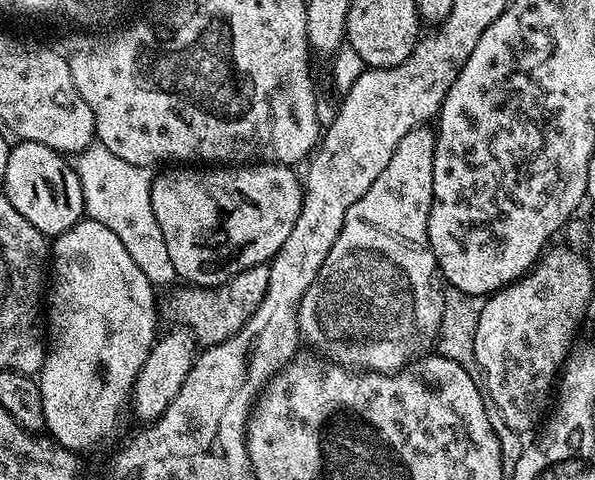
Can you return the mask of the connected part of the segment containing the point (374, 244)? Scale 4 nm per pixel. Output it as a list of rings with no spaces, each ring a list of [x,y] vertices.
[[[422,125],[411,129],[411,133],[407,133],[407,137],[403,137],[403,141],[399,141],[399,145],[395,145],[395,153],[391,157],[391,161],[387,161],[387,169],[383,169],[383,173],[379,173],[379,177],[375,177],[375,185],[371,185],[371,189],[367,189],[367,193],[363,193],[363,197],[359,197],[359,201],[355,201],[355,205],[351,205],[351,209],[347,209],[343,229],[339,233],[335,245],[331,245],[331,253],[327,253],[327,259],[323,261],[315,281],[311,281],[311,289],[307,289],[297,314],[297,328],[301,330],[302,340],[306,344],[309,342],[314,347],[310,348],[320,358],[354,371],[378,371],[384,375],[390,375],[392,371],[397,371],[426,354],[436,344],[437,330],[443,317],[443,295],[439,287],[437,291],[436,285],[433,284],[433,278],[436,280],[439,272],[435,253],[431,249],[431,241],[427,233],[429,214],[433,204],[433,162],[435,161],[436,144],[437,136],[432,126]]]

